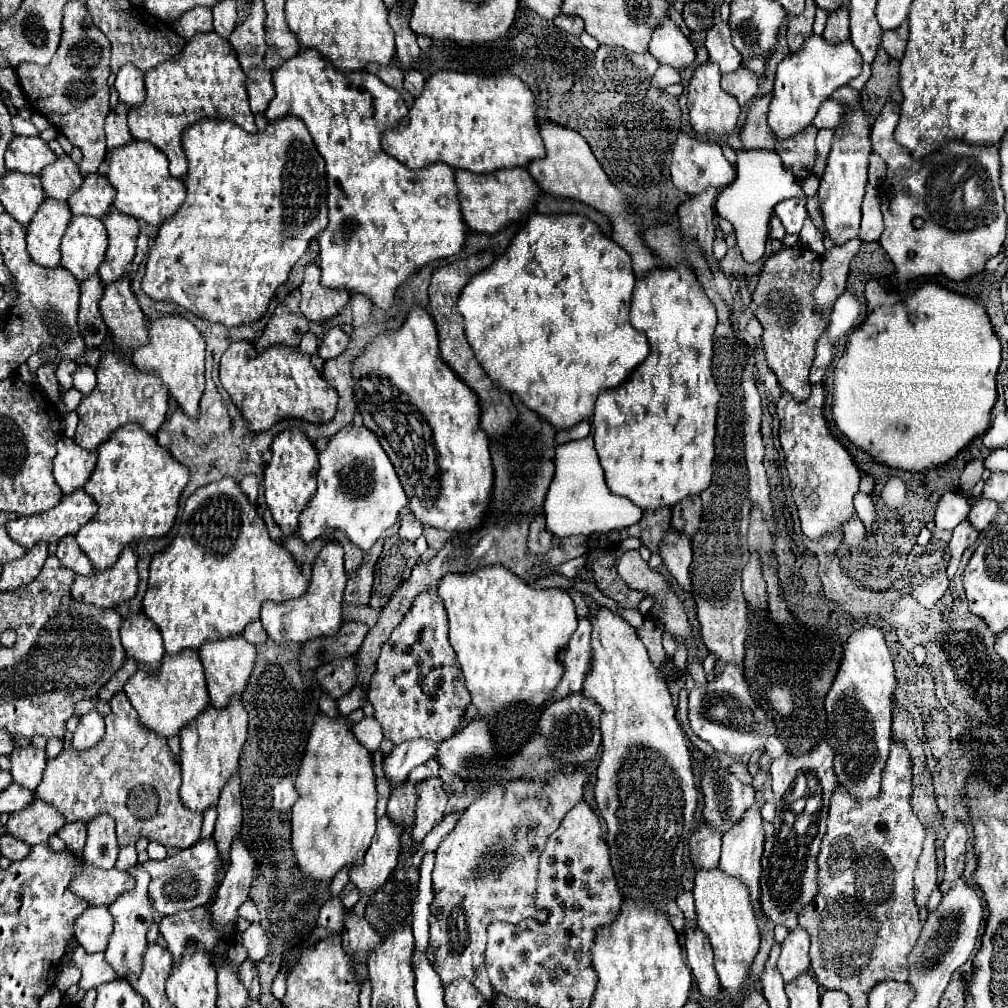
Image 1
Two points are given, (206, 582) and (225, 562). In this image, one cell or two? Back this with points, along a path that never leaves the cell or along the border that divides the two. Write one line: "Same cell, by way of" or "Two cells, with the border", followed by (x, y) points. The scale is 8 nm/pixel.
Same cell, by way of (217, 574)

